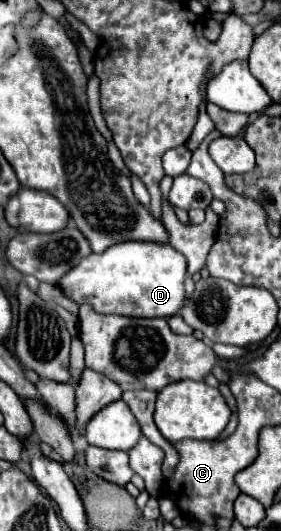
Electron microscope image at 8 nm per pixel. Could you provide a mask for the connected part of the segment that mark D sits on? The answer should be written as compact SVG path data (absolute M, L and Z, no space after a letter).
M128 241L108 247L104 253L92 253L66 273L58 287L78 305L90 305L102 315L122 317L172 317L184 305L186 257L172 245L148 245Z

